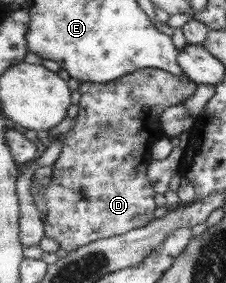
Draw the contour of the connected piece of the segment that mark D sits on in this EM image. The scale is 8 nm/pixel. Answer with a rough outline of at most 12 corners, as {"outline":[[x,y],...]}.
{"outline":[[85,82],[48,186],[70,253],[155,219],[160,116],[197,83]]}

